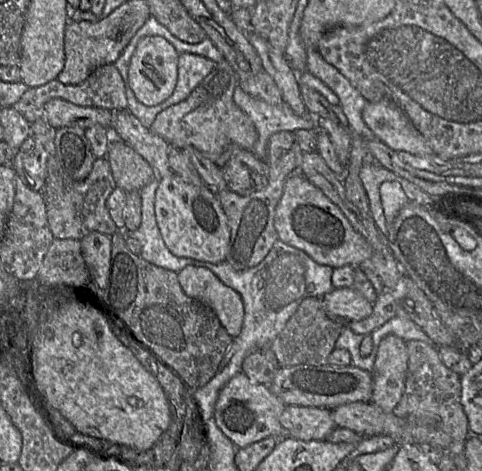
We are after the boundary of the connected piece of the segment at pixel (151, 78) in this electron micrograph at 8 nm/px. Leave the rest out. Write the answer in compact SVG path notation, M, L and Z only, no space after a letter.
M145 36L139 40L130 60L128 83L141 103L156 106L172 94L177 83L178 58L178 51L162 36Z

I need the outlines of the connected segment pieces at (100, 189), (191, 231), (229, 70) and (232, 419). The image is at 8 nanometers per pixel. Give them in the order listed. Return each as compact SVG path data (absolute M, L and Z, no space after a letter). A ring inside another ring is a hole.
M44 120L29 123L31 135L37 137L44 145L47 153L47 176L42 188L42 196L46 206L47 221L55 239L81 240L90 232L98 231L111 236L117 231L106 207L106 200L116 187L108 159L96 158L90 174L79 182L67 182L56 157L54 144L55 130Z
M163 177L159 178L154 205L160 234L173 255L212 264L225 261L230 228L216 192L206 185L195 186L179 177Z
M229 61L217 62L214 69L199 83L191 94L180 103L171 105L159 112L150 130L173 146L182 149L191 146L212 160L220 168L229 158L229 147L236 145L244 150L254 147L258 139L258 132L251 118L234 102L234 90L239 79Z
M242 372L231 378L220 390L214 409L214 419L218 428L239 448L272 436L277 439L288 437L288 431L279 418L286 404L274 395L268 385L254 383Z

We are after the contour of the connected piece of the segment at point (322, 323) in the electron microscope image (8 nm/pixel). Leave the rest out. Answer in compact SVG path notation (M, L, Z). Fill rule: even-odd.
M308 297L300 303L284 329L267 348L274 354L279 367L325 365L328 364L329 355L335 349L335 343L344 327L328 318L321 298Z

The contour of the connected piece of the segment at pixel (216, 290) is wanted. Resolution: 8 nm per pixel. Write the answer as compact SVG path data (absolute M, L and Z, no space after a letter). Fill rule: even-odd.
M188 265L177 273L177 277L188 297L210 307L232 338L239 335L244 319L244 306L238 292L224 285L205 267Z

